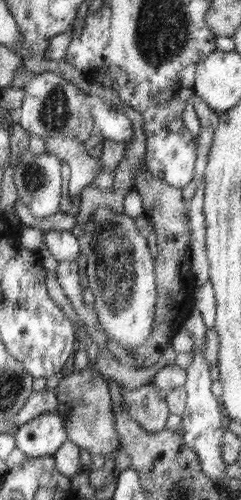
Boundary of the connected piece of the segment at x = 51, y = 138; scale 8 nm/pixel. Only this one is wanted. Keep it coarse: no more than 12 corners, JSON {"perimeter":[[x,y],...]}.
{"perimeter":[[47,133],[48,153],[70,165],[70,196],[94,180],[100,159],[84,142]]}

